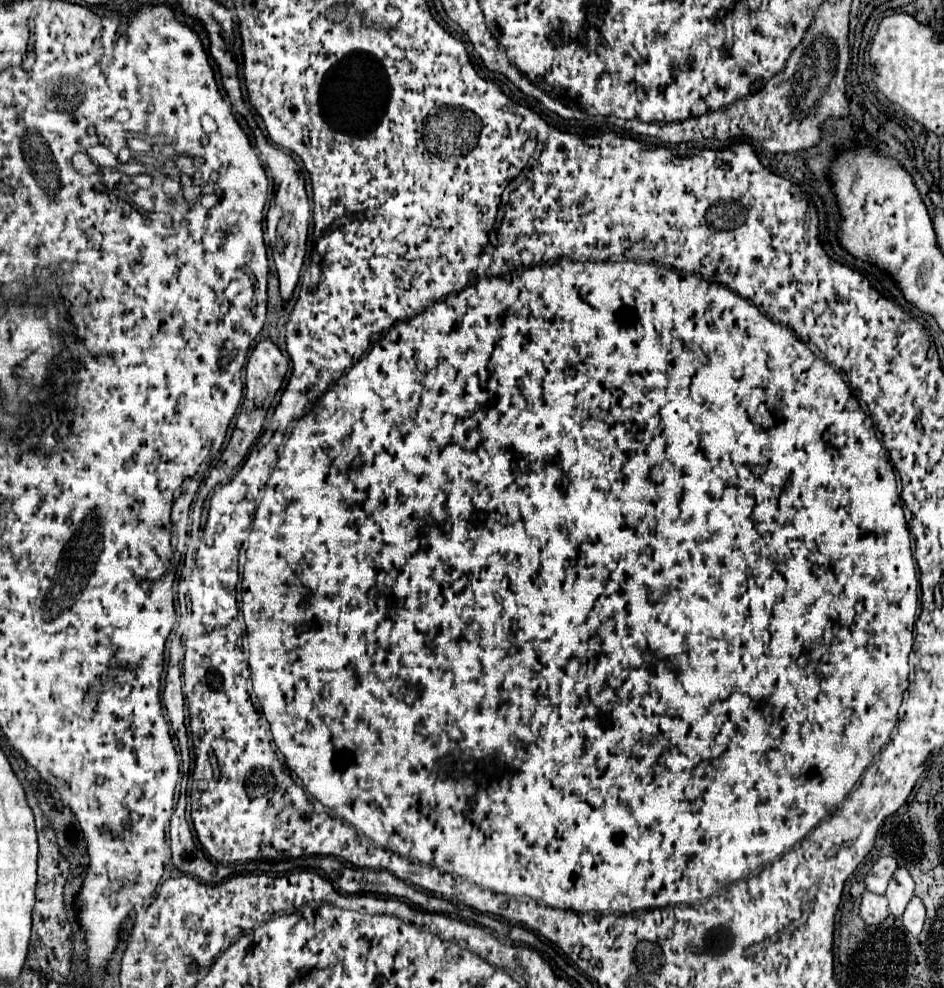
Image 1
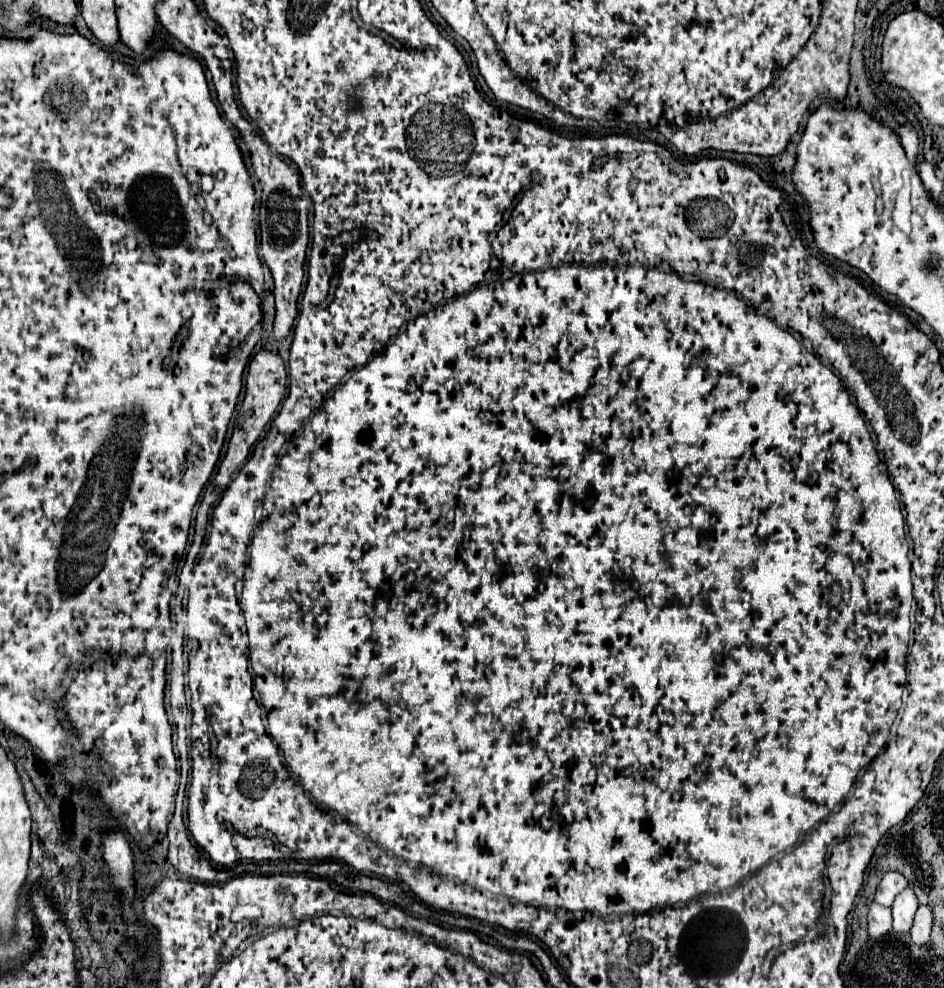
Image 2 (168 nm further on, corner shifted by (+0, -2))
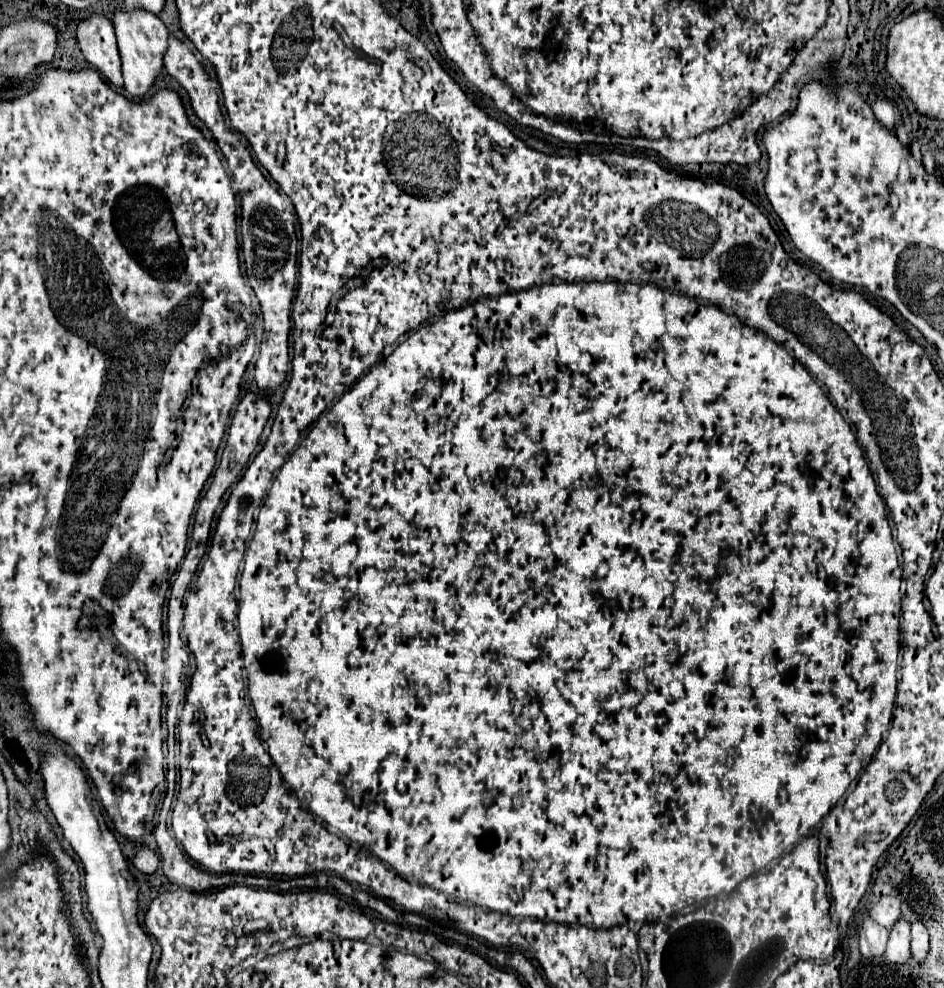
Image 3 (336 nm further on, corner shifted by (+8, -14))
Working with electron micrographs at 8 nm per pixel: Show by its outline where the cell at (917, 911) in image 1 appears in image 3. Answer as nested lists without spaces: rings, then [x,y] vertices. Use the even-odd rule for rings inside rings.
[[[918,920],[912,924],[912,958],[920,962],[926,958],[926,954],[928,954],[928,930]]]

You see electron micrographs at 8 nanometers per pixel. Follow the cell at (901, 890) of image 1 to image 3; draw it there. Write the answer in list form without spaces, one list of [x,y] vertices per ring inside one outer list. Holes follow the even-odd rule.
[[[900,918],[900,922],[896,922],[890,930],[886,958],[896,964],[910,960],[910,924],[904,918]]]

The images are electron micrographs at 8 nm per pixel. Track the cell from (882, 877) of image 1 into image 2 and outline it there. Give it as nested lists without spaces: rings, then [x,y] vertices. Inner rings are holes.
[[[886,872],[884,878],[882,878],[882,882],[880,882],[880,886],[878,886],[878,890],[876,890],[874,900],[876,900],[878,904],[882,904],[882,906],[892,906],[894,898],[896,898],[906,886],[908,886],[908,882],[906,882],[906,878],[904,878],[902,874],[898,874],[898,872]]]

